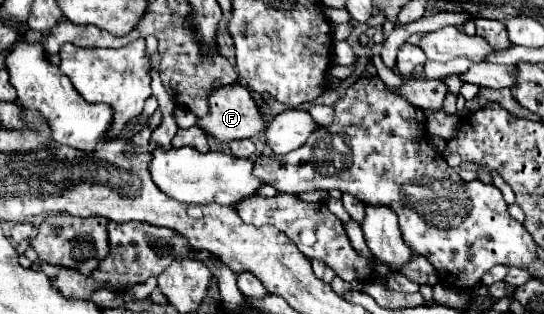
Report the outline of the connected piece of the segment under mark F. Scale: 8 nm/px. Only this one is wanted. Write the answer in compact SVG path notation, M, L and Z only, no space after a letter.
M228 85L210 95L210 113L202 119L198 119L198 127L208 131L216 137L218 143L228 143L234 139L250 139L266 129L268 121L264 117L264 111L254 101L252 93L244 85Z

